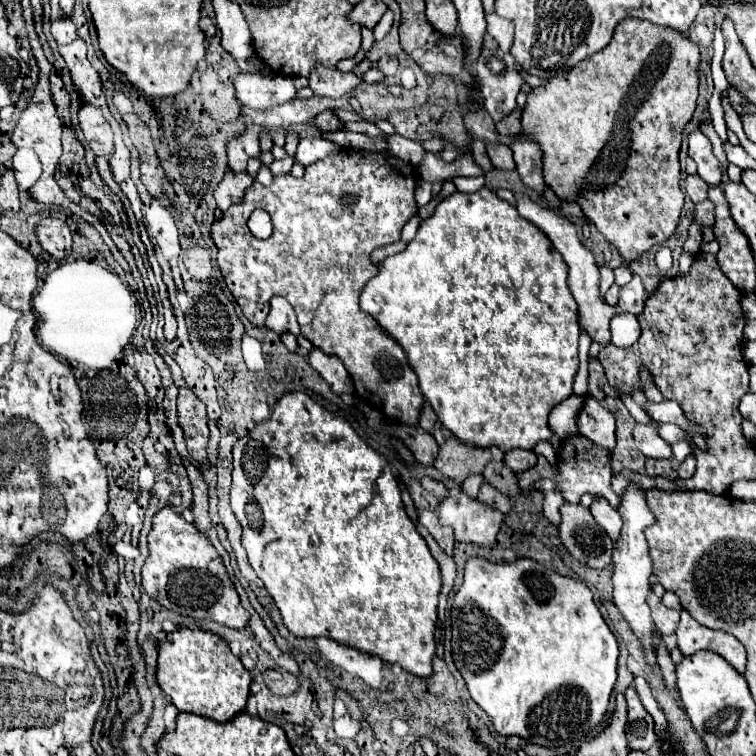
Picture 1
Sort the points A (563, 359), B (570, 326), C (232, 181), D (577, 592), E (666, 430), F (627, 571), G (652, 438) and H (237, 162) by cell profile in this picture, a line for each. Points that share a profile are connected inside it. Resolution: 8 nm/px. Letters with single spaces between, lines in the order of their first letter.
A B
C
D
E
F
G
H

